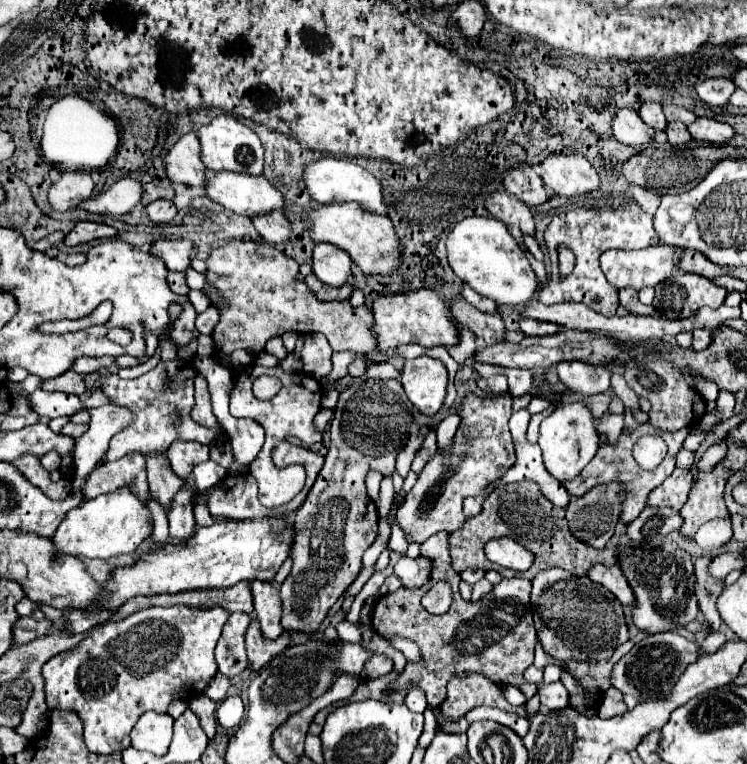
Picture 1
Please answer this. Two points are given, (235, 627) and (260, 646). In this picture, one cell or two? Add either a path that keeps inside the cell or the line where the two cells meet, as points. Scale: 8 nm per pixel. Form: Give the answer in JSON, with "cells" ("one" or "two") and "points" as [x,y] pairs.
{"cells":"two","points":[[249,671],[250,659],[248,658],[246,652],[245,633],[246,630],[249,628],[249,625],[251,624],[253,617]]}

